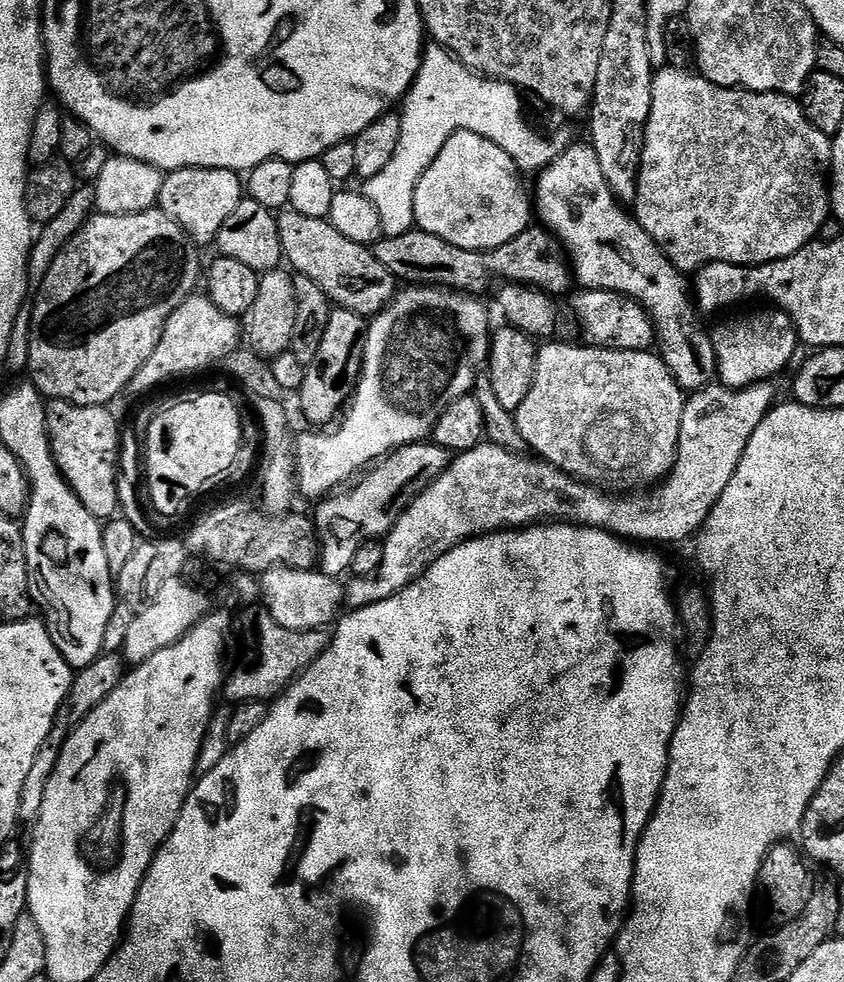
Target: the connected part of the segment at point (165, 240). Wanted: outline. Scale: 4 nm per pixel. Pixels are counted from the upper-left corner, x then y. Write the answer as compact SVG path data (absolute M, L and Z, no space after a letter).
M159 207L148 208L138 214L106 214L105 216L93 214L89 216L85 224L54 258L49 272L38 285L40 293L36 296L36 302L34 301L31 305L32 325L29 332L29 360L26 372L27 375L32 375L29 376L30 382L38 389L41 397L47 398L49 401L65 400L78 406L111 405L111 400L120 391L123 393L127 389L134 374L138 374L138 370L142 370L146 358L150 358L150 354L154 354L154 346L158 346L158 342L162 338L162 330L166 326L170 314L174 314L174 310L178 310L178 306L182 306L182 302L197 291L196 283L199 280L201 283L202 280L202 264L200 268L200 256L196 251L198 251L197 245L184 233L178 221L173 216L161 212Z

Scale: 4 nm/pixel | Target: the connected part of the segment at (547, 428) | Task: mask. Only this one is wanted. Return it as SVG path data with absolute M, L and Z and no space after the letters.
M544 342L539 345L536 354L536 369L534 370L534 382L530 386L530 394L526 394L522 406L518 406L515 412L515 420L522 438L527 447L535 453L539 459L547 464L553 464L555 468L561 468L567 476L575 476L586 484L604 486L607 480L620 480L621 489L636 490L644 486L652 486L664 479L676 465L676 451L678 450L678 438L682 426L682 410L686 393L684 389L676 385L676 379L670 374L670 370L664 364L663 359L655 351L647 352L619 352L618 350L606 350L576 344L552 344L556 342Z

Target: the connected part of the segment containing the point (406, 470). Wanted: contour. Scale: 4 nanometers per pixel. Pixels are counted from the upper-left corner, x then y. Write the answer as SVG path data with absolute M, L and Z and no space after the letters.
M435 442L407 444L405 448L389 452L351 486L323 497L317 503L320 505L314 515L316 540L320 544L319 571L327 576L343 577L343 572L351 569L358 546L368 540L380 540L387 536L405 508L410 507L414 498L448 469L449 463L450 454Z

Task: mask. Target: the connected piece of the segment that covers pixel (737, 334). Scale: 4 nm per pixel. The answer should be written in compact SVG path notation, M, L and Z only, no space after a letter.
M768 310L749 320L732 320L711 329L710 335L716 355L716 374L726 388L748 388L752 384L771 381L780 371L784 372L790 356L798 345L796 329L784 312Z

